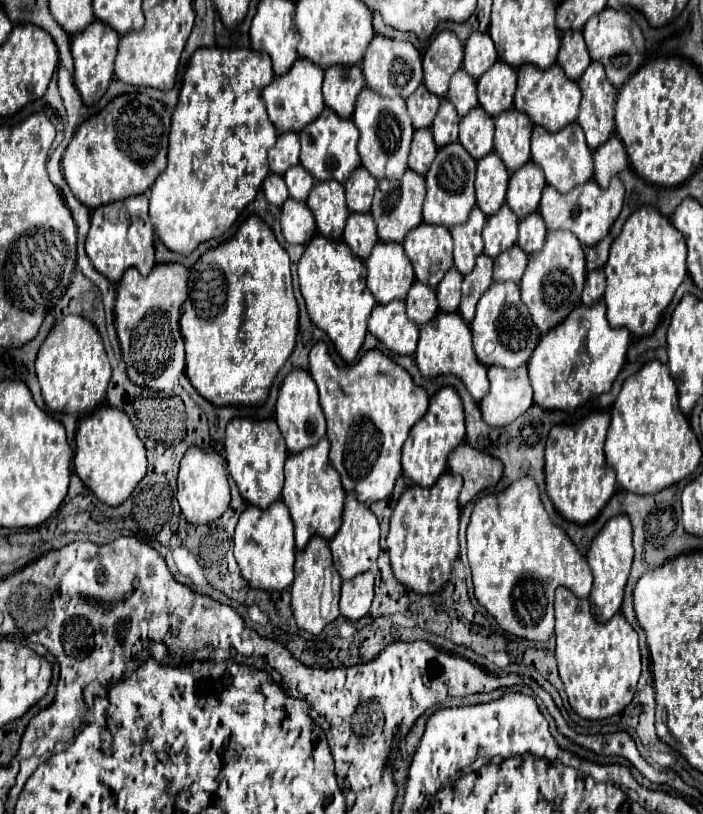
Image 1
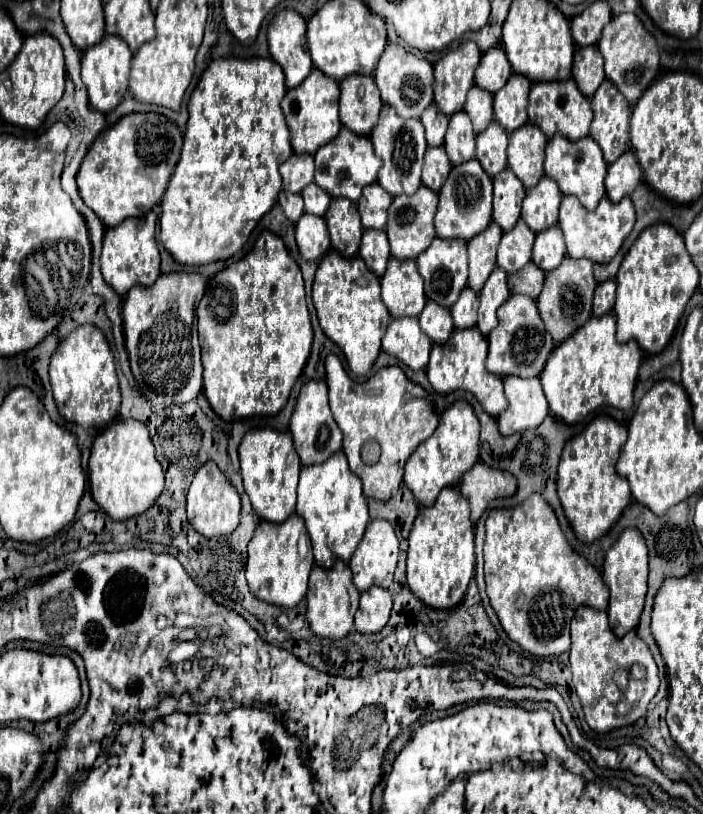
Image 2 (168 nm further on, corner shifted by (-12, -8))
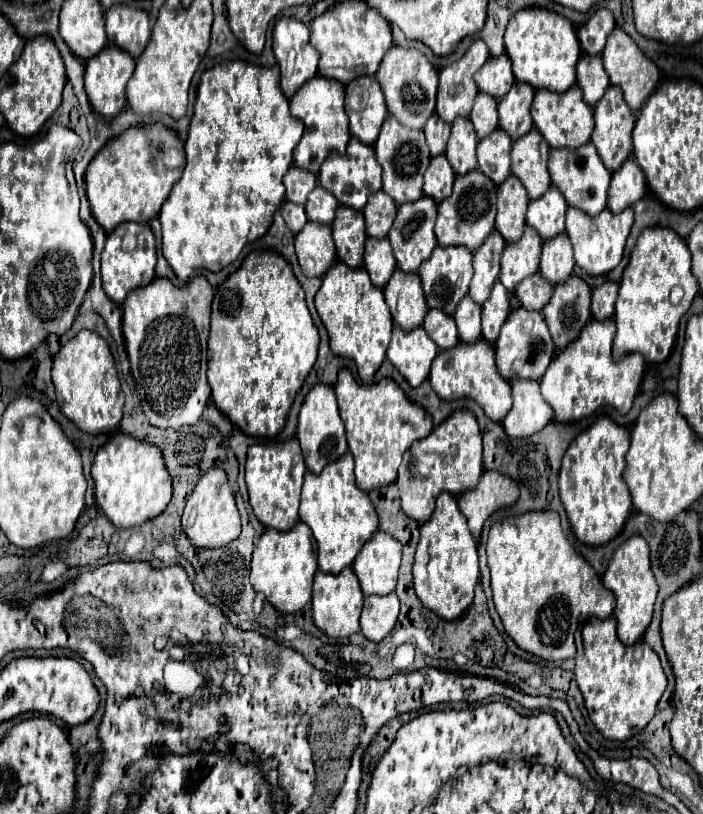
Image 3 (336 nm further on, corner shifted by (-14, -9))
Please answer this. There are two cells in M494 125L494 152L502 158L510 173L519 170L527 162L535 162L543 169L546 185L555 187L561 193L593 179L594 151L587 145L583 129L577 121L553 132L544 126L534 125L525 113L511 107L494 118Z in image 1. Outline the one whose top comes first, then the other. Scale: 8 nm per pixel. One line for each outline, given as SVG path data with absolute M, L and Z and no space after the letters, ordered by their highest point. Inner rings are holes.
M511 107L494 118L494 125L494 152L513 173L531 161L530 140L534 124L525 113Z
M577 121L557 132L546 130L544 126L534 125L530 152L531 161L543 169L546 185L555 187L561 193L569 192L574 186L580 186L593 179L594 151L587 145L583 129Z

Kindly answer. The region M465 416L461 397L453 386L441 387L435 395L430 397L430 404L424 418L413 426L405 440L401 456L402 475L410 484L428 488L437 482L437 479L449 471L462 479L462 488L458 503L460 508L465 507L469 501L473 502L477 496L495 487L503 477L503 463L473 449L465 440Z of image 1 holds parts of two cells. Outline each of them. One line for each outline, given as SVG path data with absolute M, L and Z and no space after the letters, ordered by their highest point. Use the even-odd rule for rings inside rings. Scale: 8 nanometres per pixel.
M453 386L441 387L430 397L430 404L424 418L413 426L405 440L401 456L402 475L410 484L428 488L448 471L448 457L453 450L464 443L465 416L461 397Z
M469 443L457 446L448 457L448 471L462 479L462 488L458 503L460 508L465 507L469 501L473 502L477 496L495 487L503 477L503 463L473 449Z

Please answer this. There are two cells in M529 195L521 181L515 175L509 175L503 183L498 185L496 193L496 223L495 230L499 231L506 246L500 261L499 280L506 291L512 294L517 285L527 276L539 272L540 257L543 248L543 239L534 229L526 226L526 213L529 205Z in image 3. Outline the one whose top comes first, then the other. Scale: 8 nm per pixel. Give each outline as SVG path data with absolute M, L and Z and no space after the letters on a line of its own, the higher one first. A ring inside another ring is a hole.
M509 175L498 185L495 230L499 231L506 240L506 244L515 243L521 239L526 229L529 202L526 189L515 175Z
M526 226L519 241L506 244L500 261L499 280L512 294L527 276L539 272L543 239L534 229Z

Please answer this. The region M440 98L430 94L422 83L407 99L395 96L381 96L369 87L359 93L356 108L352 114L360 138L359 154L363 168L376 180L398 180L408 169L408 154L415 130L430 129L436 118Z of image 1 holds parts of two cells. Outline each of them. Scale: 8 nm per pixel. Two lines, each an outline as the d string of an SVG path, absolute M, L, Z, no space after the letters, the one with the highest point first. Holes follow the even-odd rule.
M422 83L417 90L406 99L407 110L413 129L430 129L436 118L440 105L440 98L430 94Z
M364 87L359 93L352 119L360 133L358 149L363 168L378 181L402 178L408 169L408 154L415 133L406 99L398 96L381 96L369 87Z

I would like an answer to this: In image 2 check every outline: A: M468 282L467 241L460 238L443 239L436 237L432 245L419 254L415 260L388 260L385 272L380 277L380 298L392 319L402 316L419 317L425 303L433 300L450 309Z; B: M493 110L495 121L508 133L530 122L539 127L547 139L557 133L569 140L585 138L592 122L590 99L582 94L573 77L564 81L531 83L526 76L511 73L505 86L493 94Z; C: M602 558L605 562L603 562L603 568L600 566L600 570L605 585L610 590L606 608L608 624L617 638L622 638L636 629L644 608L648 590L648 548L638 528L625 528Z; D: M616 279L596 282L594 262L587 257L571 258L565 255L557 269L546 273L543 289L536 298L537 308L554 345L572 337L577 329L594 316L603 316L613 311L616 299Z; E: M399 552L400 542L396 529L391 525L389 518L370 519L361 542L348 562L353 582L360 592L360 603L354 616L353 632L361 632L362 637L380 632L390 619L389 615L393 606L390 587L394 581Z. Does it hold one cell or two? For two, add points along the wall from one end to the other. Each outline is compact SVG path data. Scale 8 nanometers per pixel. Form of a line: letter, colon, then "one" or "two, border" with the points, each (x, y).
A: two, border (415, 260), (418, 273), (423, 281), (423, 291), (428, 298)
B: two, border (532, 83), (527, 97), (526, 113), (528, 121)
C: one
D: two, border (597, 283), (591, 301), (592, 314)
E: two, border (389, 589), (380, 585), (371, 585), (360, 593)

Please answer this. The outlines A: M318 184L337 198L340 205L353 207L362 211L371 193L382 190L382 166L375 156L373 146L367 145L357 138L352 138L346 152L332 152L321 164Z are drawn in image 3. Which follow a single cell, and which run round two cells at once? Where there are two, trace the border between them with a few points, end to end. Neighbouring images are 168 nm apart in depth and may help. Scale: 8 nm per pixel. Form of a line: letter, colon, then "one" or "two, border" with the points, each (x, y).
A: one

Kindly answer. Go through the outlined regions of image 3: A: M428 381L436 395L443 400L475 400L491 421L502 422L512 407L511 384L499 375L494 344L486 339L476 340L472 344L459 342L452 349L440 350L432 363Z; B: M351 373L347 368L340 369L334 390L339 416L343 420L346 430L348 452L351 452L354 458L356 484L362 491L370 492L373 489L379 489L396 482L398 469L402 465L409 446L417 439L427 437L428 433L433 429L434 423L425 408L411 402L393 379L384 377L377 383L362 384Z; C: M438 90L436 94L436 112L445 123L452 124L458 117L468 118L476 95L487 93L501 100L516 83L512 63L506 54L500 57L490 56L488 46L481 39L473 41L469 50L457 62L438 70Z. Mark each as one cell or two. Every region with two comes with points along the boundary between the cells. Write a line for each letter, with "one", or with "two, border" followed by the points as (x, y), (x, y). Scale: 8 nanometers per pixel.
A: one
B: one
C: two, border (489, 55), (473, 74), (474, 83), (479, 91)

